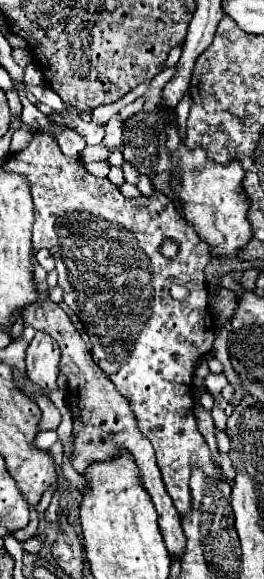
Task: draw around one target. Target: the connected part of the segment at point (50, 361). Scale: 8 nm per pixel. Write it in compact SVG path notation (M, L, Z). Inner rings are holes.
M36 331L34 339L30 341L26 349L26 373L28 379L36 385L40 385L46 393L56 391L56 377L58 377L58 361L60 361L60 349L56 341L48 333Z

